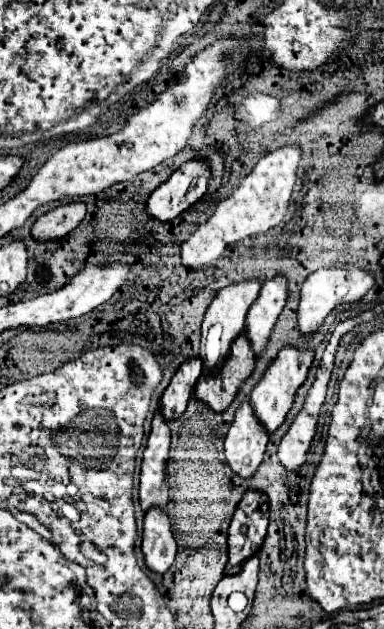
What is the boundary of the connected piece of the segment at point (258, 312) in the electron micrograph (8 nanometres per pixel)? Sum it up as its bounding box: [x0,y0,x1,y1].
[246,274,288,356]

